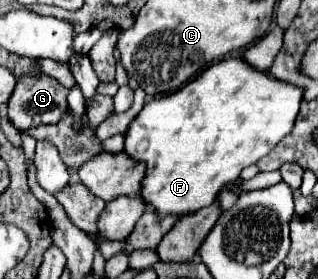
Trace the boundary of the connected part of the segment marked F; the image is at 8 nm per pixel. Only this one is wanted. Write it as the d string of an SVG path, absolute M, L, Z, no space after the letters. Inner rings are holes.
M228 58L212 64L204 70L204 74L188 82L178 92L146 102L140 114L130 122L124 140L124 152L132 160L146 162L146 174L140 188L144 204L156 210L158 220L166 216L182 218L210 206L222 188L236 182L246 166L264 158L292 130L302 94L302 88L252 70L252 66L248 66L242 58Z

